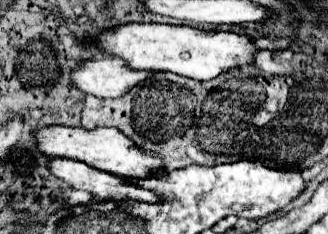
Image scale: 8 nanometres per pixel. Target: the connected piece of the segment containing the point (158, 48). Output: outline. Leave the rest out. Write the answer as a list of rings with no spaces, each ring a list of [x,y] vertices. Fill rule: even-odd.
[[[121,25],[113,31],[103,31],[99,37],[99,49],[109,55],[121,57],[131,69],[145,71],[171,71],[191,79],[215,79],[219,73],[227,73],[237,67],[253,65],[253,57],[259,51],[255,41],[239,33],[201,31],[183,25]]]

